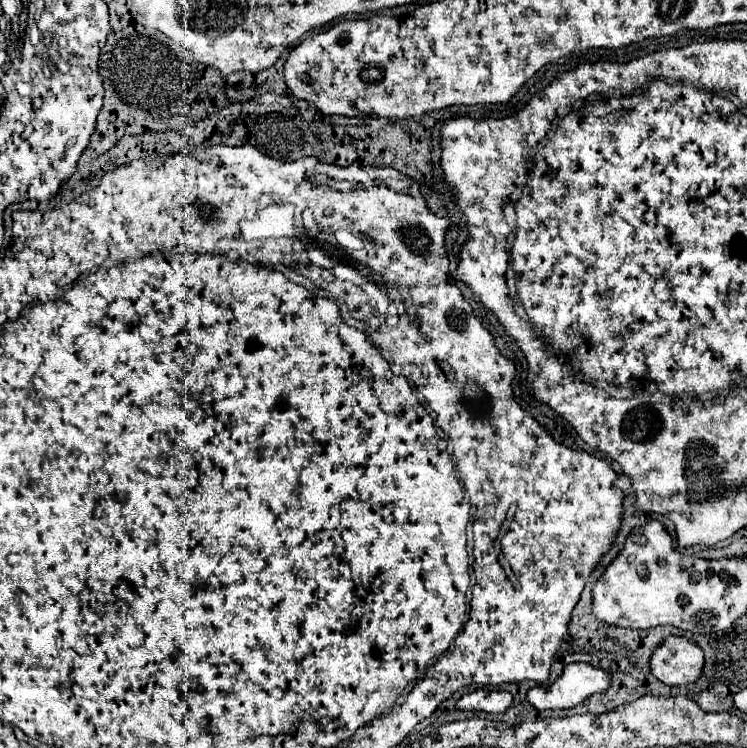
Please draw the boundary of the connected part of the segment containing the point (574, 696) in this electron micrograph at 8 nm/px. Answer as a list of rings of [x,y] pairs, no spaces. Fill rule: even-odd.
[[[571,663],[549,687],[537,685],[529,689],[527,699],[539,711],[563,711],[583,703],[593,693],[603,693],[611,685],[609,671],[589,663]]]

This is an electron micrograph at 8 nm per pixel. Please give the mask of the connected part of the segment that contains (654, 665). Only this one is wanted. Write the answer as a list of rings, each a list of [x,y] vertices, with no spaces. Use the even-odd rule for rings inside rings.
[[[685,637],[665,639],[651,657],[651,673],[665,685],[687,685],[703,673],[703,649]]]

